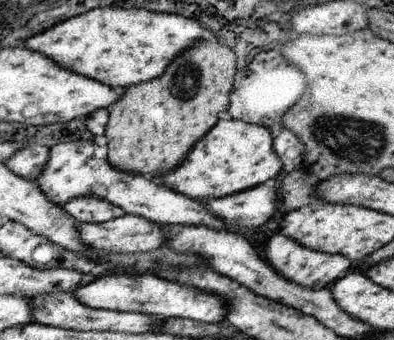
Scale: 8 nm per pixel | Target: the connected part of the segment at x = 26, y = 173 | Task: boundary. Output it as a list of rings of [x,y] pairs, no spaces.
[[[31,144],[31,146],[19,146],[19,150],[11,158],[7,158],[3,164],[19,178],[33,182],[39,176],[39,172],[43,170],[47,158],[49,158],[49,148],[45,148],[41,144],[37,144],[37,146]]]

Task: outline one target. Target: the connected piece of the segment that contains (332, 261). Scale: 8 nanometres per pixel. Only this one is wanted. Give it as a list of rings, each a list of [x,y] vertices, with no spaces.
[[[275,234],[267,240],[267,246],[265,246],[265,262],[277,272],[281,274],[285,280],[297,284],[297,286],[303,286],[303,288],[309,288],[309,290],[325,290],[325,286],[329,282],[335,282],[339,280],[351,266],[351,260],[341,256],[341,254],[323,254],[323,252],[317,252],[317,250],[309,250],[305,246],[301,246],[299,242],[291,240],[291,238],[285,238],[281,234]]]

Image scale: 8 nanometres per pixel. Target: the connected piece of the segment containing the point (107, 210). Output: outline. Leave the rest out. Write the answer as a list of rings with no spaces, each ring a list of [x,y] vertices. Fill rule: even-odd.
[[[89,196],[69,200],[61,208],[65,210],[65,214],[73,216],[75,222],[83,222],[83,224],[105,224],[109,220],[125,216],[123,208],[113,206],[101,198],[89,198]]]

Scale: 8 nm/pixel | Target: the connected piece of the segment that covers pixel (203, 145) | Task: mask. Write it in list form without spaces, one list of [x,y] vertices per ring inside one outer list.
[[[223,118],[219,124],[215,124],[213,132],[191,148],[191,154],[185,156],[185,164],[181,164],[181,168],[173,168],[173,172],[167,172],[159,184],[199,202],[235,196],[239,192],[257,188],[279,174],[281,160],[273,150],[271,136],[263,126]]]

